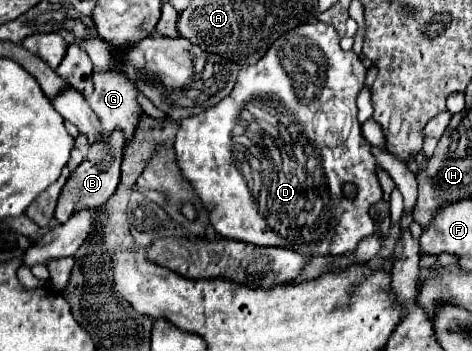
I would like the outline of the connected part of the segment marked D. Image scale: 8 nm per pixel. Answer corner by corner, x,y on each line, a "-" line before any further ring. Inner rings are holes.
303,23
295,27
293,31
279,37
267,53
255,63
255,65
243,65
239,71
239,79
233,87
233,91
219,101
215,107
205,109
201,115
189,117
181,121
181,127
175,137
175,153
177,153
177,165
187,181
191,181
201,195
203,203
211,211
211,223
225,239
237,239
261,247
285,247
293,251
301,251
303,255
343,255
347,251
353,251
357,243
369,235
375,233
375,223
369,215
369,207
373,203
381,201
381,185
377,179
377,163
371,155
371,145
361,135
361,125
357,121
357,95
363,89
365,81
365,65
359,61
359,57
353,51
343,51
339,47
339,35
329,23
-
355,183
357,195
355,199
347,199
343,195
343,185

